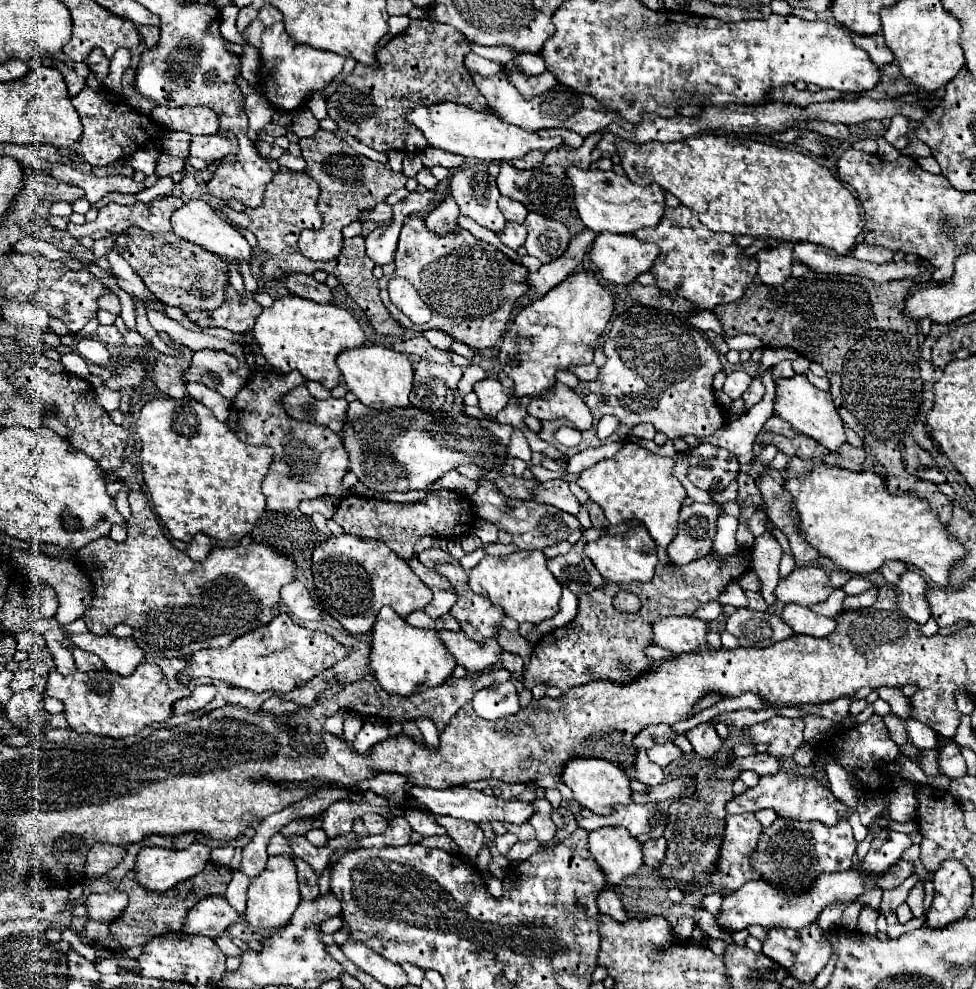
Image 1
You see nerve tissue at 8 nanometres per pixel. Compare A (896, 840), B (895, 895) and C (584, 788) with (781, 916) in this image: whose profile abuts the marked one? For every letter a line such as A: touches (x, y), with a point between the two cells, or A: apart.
A: touches (876, 874)
B: touches (898, 884)
C: apart

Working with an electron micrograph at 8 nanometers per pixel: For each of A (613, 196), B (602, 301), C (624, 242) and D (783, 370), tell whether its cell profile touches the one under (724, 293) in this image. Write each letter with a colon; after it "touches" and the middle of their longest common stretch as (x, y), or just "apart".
A: touches (651, 227)
B: apart
C: touches (651, 242)
D: apart

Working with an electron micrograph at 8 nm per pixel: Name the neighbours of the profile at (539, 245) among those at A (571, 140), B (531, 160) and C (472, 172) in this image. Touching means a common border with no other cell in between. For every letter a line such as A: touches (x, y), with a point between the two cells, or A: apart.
A: apart
B: apart
C: apart

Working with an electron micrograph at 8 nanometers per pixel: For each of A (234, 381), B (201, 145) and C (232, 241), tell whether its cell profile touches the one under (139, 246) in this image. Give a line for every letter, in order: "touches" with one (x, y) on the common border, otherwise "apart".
A: apart
B: apart
C: touches (197, 244)

